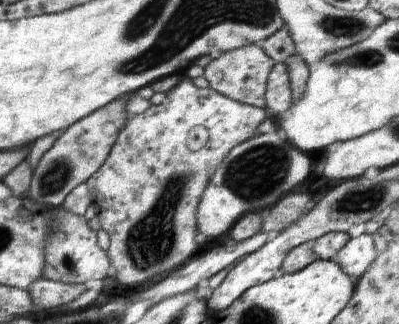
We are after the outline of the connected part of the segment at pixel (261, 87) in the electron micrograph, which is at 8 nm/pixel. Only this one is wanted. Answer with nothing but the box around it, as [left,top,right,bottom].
[203,44,274,108]

